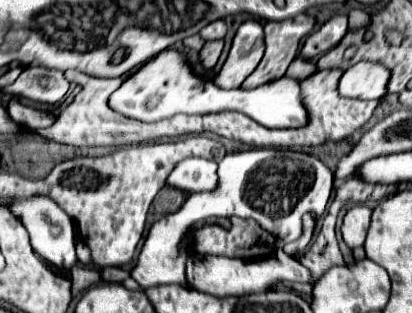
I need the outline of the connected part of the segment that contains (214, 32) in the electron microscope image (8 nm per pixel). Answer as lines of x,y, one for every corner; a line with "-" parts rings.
217,19
217,21
213,21
211,25
205,25
205,29
201,29
199,35
201,35
205,41
213,41
213,39
223,39
223,37
225,37
225,31
227,31
227,27
225,27
223,19

